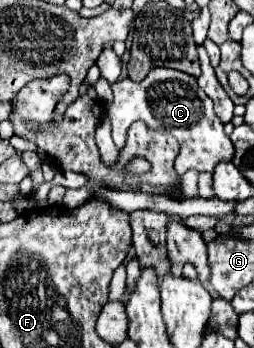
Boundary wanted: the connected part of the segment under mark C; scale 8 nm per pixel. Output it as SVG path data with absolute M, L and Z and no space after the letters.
M157 67L151 69L143 81L121 79L111 85L113 103L107 109L111 119L111 133L117 147L125 145L125 133L131 123L145 121L151 129L163 129L179 141L179 155L175 159L175 171L183 175L187 169L197 169L213 173L219 161L229 161L233 157L233 143L223 131L223 123L213 111L213 101L199 89L197 79L189 73Z

